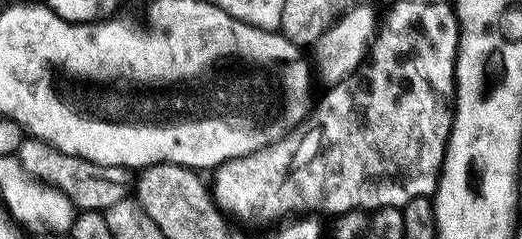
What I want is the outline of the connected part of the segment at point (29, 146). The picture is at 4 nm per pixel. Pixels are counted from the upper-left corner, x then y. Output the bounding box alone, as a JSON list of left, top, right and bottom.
[17,138,132,210]

